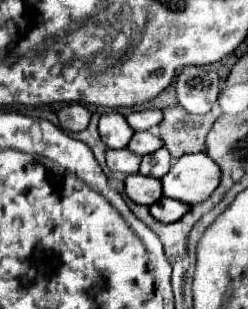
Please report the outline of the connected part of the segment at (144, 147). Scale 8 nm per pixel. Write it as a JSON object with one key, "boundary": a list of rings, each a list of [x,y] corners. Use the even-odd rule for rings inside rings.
{"boundary":[[[140,131],[140,133],[134,133],[130,143],[128,143],[128,149],[136,155],[148,155],[148,153],[154,153],[156,149],[160,149],[164,143],[160,137],[154,137],[152,133],[148,131]]]}

